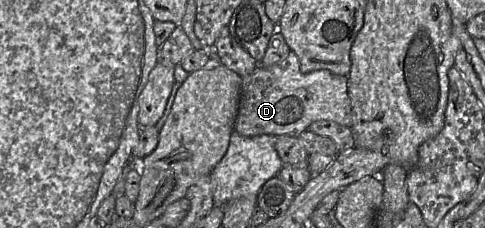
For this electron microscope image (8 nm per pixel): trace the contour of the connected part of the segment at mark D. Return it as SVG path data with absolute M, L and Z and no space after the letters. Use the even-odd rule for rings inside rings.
M290 51L281 62L271 67L261 67L256 61L256 69L248 76L241 77L242 86L234 130L242 136L289 135L299 137L309 126L320 120L329 120L352 127L352 108L348 95L348 76L333 74L328 70L302 73L297 55Z

